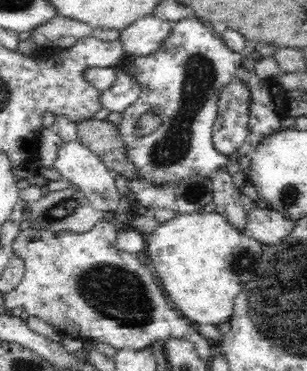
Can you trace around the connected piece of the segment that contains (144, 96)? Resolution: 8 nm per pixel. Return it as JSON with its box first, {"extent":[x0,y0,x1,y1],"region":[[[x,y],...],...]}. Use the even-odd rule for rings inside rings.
{"extent":[118,17,288,182],"region":[[[185,17],[173,23],[169,36],[165,38],[152,57],[135,57],[135,60],[131,60],[127,64],[127,72],[135,77],[142,89],[138,99],[122,112],[123,118],[118,123],[118,131],[127,145],[128,157],[135,165],[139,178],[150,180],[151,182],[169,182],[169,180],[185,178],[185,176],[191,176],[191,174],[204,174],[210,177],[215,168],[226,166],[229,162],[238,162],[241,158],[250,156],[265,136],[269,136],[269,134],[273,134],[273,132],[277,132],[281,128],[281,119],[288,115],[288,100],[285,96],[287,92],[280,88],[277,82],[273,82],[275,88],[279,88],[279,91],[275,90],[273,95],[270,90],[271,81],[260,79],[254,70],[247,70],[243,67],[243,57],[242,53],[233,51],[224,43],[220,35],[220,28],[201,22],[201,20]],[[235,78],[248,84],[251,91],[250,131],[245,146],[235,150],[235,152],[231,152],[231,154],[223,154],[215,148],[212,139],[212,126],[218,115],[217,100],[219,98],[219,90],[225,84],[229,84],[231,80],[235,80]],[[147,112],[159,116],[161,118],[161,126],[151,134],[138,137],[134,133],[135,124]]]}

